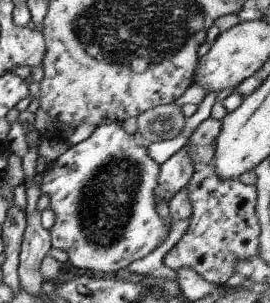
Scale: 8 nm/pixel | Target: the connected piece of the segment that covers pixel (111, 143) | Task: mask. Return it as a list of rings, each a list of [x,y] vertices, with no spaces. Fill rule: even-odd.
[[[121,122],[99,125],[92,132],[85,141],[70,146],[50,163],[47,173],[37,182],[38,193],[49,196],[48,209],[54,213],[54,223],[47,229],[51,247],[65,251],[69,263],[77,269],[122,273],[129,263],[157,249],[169,233],[169,223],[155,211],[153,189],[157,186],[159,166],[143,145],[123,131]]]

